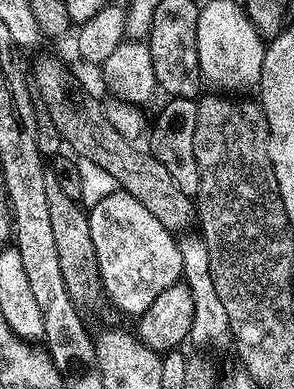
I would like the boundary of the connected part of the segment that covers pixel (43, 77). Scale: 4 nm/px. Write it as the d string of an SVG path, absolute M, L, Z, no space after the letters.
M39 58L33 65L33 73L31 69L31 85L36 96L41 97L43 103L47 103L47 111L51 115L51 120L55 122L55 128L61 132L62 142L66 146L69 144L74 149L72 152L78 158L91 159L91 163L99 163L99 167L103 167L103 171L110 173L111 179L117 181L120 192L135 195L135 199L139 199L139 203L143 203L143 207L147 207L147 211L151 211L151 215L155 215L155 219L159 219L159 223L163 223L163 227L167 227L170 233L181 235L189 231L184 231L184 229L189 229L192 225L194 228L195 222L198 220L194 198L179 191L179 186L175 184L175 179L171 179L167 167L163 167L163 163L159 163L159 159L155 159L152 153L144 148L141 148L142 150L133 149L134 142L122 136L120 131L109 121L106 106L101 106L99 98L92 97L89 93L77 93L80 91L81 85L77 82L76 75L59 58Z

